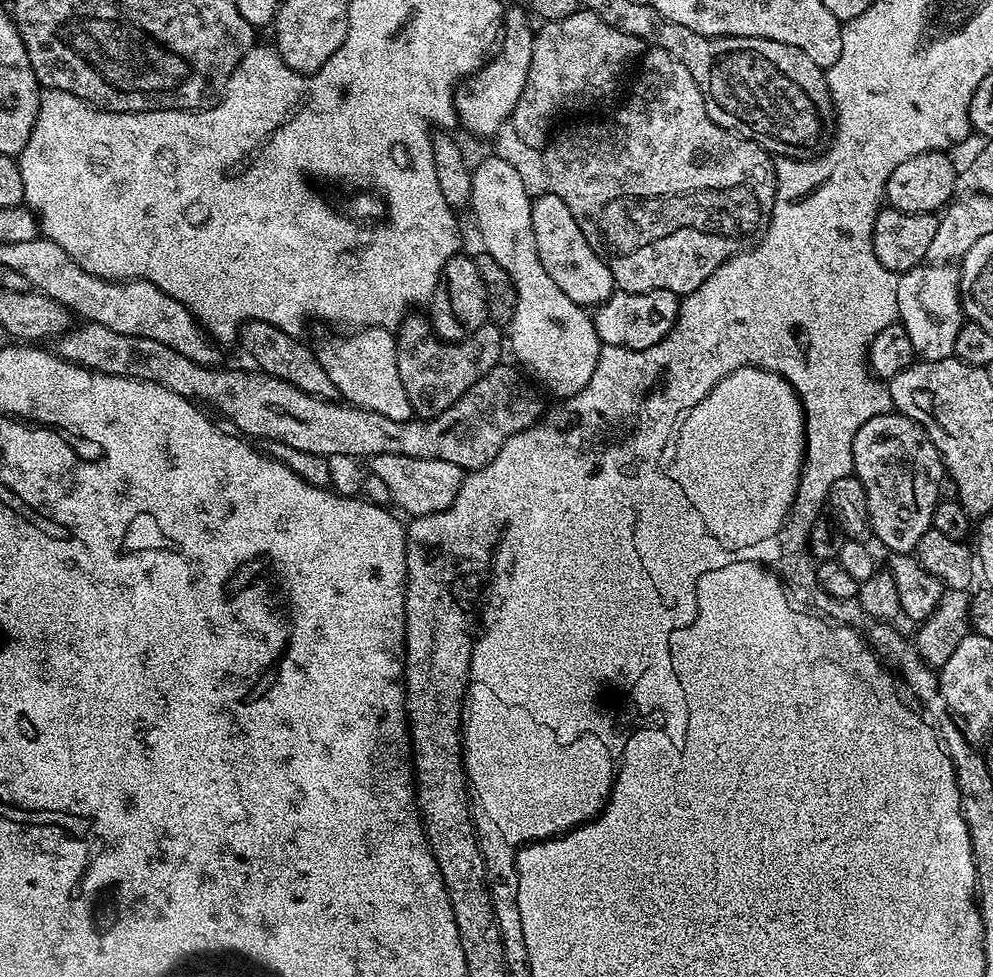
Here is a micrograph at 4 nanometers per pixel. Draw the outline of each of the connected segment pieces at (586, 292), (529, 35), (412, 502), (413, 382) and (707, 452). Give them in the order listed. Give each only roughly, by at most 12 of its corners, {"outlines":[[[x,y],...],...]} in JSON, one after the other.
{"outlines":[[[546,191],[532,201],[546,274],[581,306],[612,295],[612,275],[570,206]],[[505,11],[498,54],[453,95],[459,123],[495,137],[511,119],[533,57],[534,28]],[[371,457],[412,518],[446,511],[466,475],[438,458]],[[427,315],[394,332],[413,413],[432,420],[498,367],[489,322],[449,342]],[[739,368],[688,420],[680,484],[720,540],[779,533],[804,409]]]}

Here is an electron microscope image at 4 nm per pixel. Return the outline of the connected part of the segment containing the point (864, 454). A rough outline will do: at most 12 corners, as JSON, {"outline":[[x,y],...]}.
{"outline":[[893,410],[852,443],[868,526],[892,554],[932,527],[946,469]]}

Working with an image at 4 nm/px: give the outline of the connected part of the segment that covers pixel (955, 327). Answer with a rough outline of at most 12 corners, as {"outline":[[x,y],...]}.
{"outline":[[960,269],[898,282],[898,320],[920,360],[946,360],[966,323]]}

